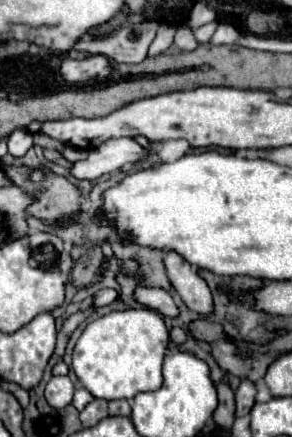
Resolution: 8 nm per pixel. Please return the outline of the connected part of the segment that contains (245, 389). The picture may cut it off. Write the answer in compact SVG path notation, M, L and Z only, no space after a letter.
M242 379L240 387L236 389L236 415L248 415L256 403L256 385L248 379Z

